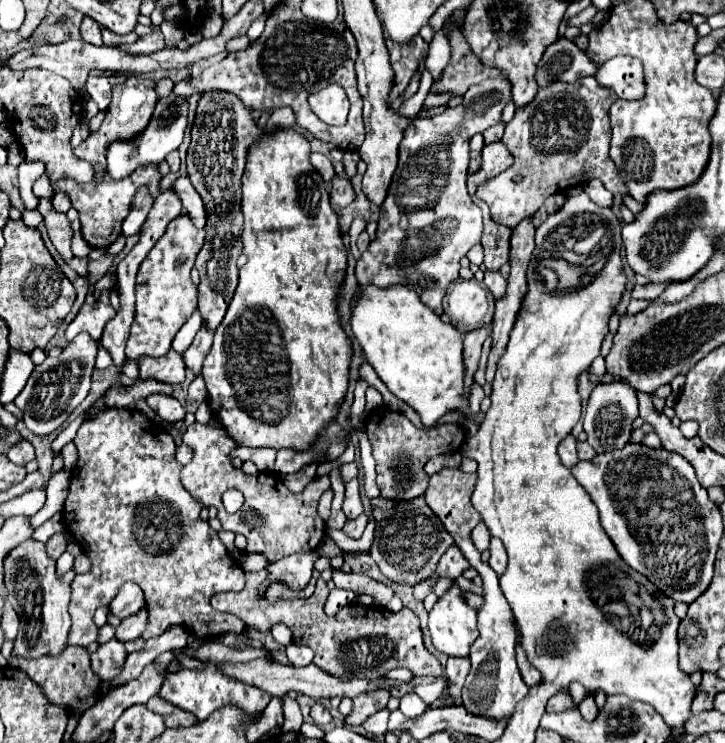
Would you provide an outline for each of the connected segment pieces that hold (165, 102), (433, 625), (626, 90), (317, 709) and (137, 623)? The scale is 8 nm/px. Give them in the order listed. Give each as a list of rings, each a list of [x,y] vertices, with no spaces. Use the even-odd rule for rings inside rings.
[[[165,96],[157,102],[157,108],[155,108],[155,114],[149,122],[149,126],[145,128],[143,134],[139,134],[135,140],[131,142],[113,142],[109,146],[109,152],[107,152],[107,168],[109,168],[109,176],[115,178],[115,180],[121,180],[125,176],[129,176],[137,166],[141,164],[159,164],[165,160],[165,156],[173,150],[179,148],[179,144],[183,142],[183,132],[187,128],[187,112],[189,110],[189,104],[187,100],[181,96]]]
[[[459,586],[449,588],[429,612],[429,632],[433,646],[445,656],[469,658],[469,648],[479,634],[477,612],[467,606]]]
[[[617,56],[601,64],[595,78],[623,100],[641,100],[645,92],[643,64],[633,56]]]
[[[315,704],[315,706],[311,708],[311,718],[313,718],[313,722],[315,722],[317,726],[325,726],[325,724],[331,722],[331,712],[329,712],[325,706]]]
[[[143,608],[139,614],[125,618],[125,620],[115,628],[115,638],[117,638],[119,642],[135,640],[135,638],[141,636],[145,624],[147,624],[147,610]]]

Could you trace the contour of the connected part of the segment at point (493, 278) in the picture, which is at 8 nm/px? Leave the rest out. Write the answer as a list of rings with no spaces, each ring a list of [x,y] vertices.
[[[485,270],[485,278],[483,278],[485,286],[491,290],[493,298],[499,300],[505,296],[505,288],[507,288],[507,282],[505,278],[499,274],[499,272],[491,272],[491,270]]]

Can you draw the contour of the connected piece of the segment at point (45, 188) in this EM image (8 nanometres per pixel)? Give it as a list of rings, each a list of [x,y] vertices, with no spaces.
[[[43,174],[43,176],[35,182],[33,192],[35,192],[35,196],[38,196],[39,198],[53,198],[51,184],[49,184],[49,174]]]

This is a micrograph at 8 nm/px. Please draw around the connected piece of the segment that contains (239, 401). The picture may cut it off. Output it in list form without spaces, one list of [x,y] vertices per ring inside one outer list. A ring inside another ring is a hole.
[[[293,128],[263,134],[259,144],[255,144],[251,148],[249,158],[247,158],[247,168],[245,168],[245,174],[243,174],[241,210],[243,210],[243,216],[245,216],[245,228],[243,228],[241,240],[243,240],[243,252],[247,254],[249,260],[239,270],[239,286],[235,290],[235,296],[233,296],[233,300],[227,308],[227,314],[225,314],[223,322],[215,330],[213,346],[211,346],[211,352],[205,358],[203,374],[201,374],[205,384],[207,384],[207,404],[213,412],[213,416],[215,416],[215,420],[219,420],[221,428],[225,428],[225,432],[239,446],[275,448],[275,450],[291,448],[291,450],[297,450],[297,452],[309,450],[317,442],[319,434],[327,428],[327,424],[339,414],[339,408],[341,408],[341,404],[345,400],[345,394],[347,394],[347,388],[349,388],[349,366],[351,366],[351,358],[353,358],[353,342],[349,340],[343,326],[339,324],[339,290],[341,290],[345,270],[347,270],[347,252],[345,252],[345,244],[341,240],[337,212],[335,212],[335,208],[331,206],[331,200],[329,200],[327,184],[323,182],[319,172],[311,166],[309,154],[311,154],[309,142],[299,132],[295,132]]]

